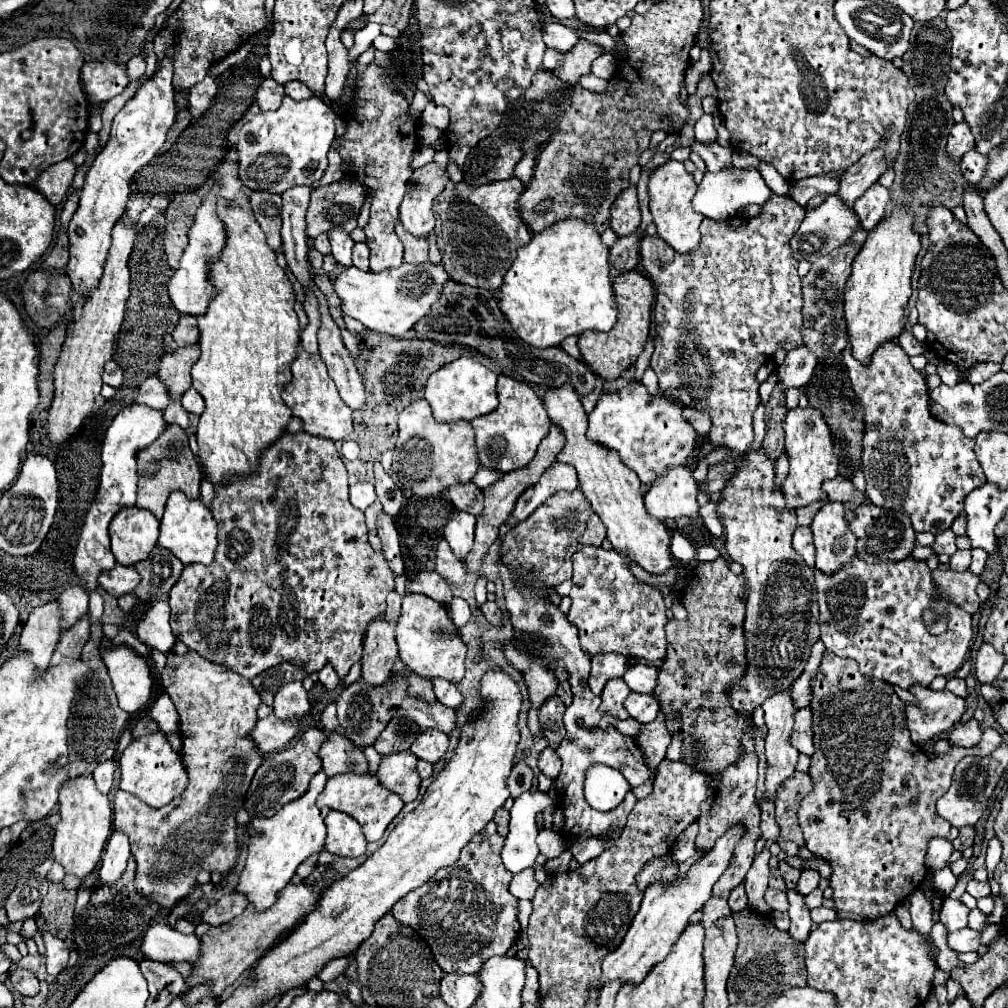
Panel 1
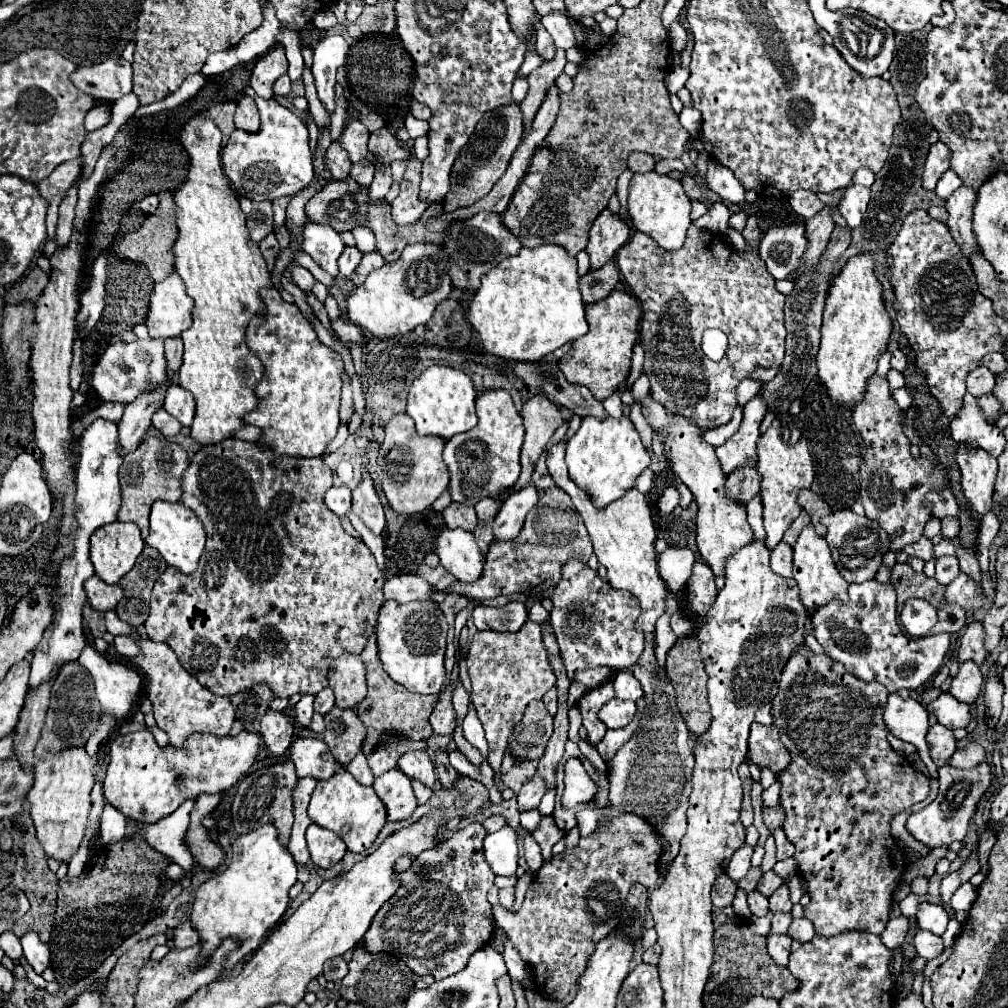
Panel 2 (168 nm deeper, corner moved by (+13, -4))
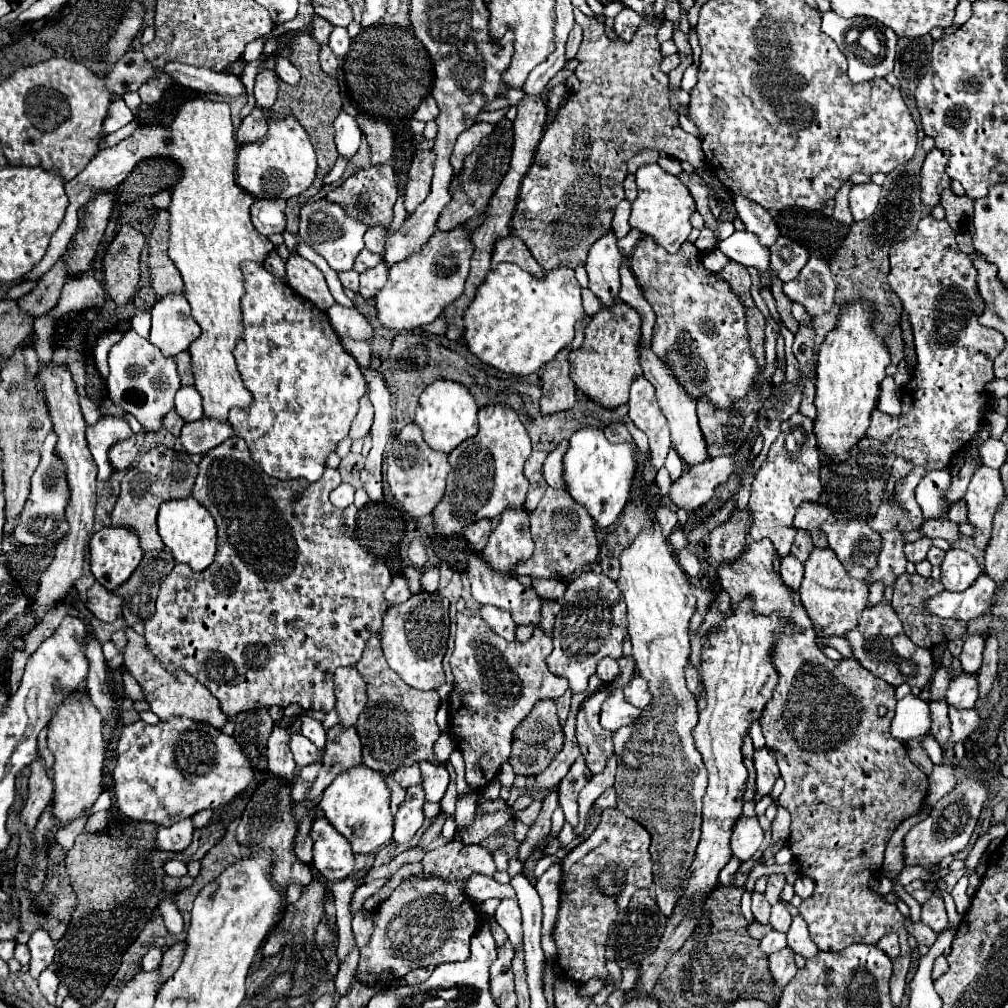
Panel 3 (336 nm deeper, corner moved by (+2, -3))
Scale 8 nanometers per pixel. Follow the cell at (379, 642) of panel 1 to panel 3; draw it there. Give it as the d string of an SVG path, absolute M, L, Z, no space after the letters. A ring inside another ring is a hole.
M338 667L334 673L336 713L344 727L352 727L358 721L366 705L366 681L354 667Z

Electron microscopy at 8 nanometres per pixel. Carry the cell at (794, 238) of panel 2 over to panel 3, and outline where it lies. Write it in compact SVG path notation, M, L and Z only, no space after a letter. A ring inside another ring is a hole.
M780 237L772 247L770 247L770 267L776 273L776 277L786 283L798 277L802 267L808 261L808 251L798 245L796 241L790 241L788 237Z

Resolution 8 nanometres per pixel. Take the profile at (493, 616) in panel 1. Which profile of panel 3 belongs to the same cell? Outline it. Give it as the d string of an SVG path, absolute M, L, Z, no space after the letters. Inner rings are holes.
M484 605L480 609L482 613L482 619L500 635L504 637L506 641L514 641L514 631L516 631L516 623L512 621L512 615L506 613L506 611L500 611L498 607L492 607L492 605Z

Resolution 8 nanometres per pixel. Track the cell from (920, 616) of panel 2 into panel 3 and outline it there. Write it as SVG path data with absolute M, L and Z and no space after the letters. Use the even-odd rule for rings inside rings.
M980 575L972 587L960 593L942 591L926 601L926 609L938 617L950 617L960 621L972 621L980 617L988 607L996 591L996 585L990 577Z

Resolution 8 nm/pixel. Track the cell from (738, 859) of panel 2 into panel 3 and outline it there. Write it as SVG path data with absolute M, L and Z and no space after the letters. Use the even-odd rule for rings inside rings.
M742 815L740 821L736 821L730 839L732 855L736 855L740 861L748 861L760 849L762 841L764 841L764 833L762 827L758 825L758 817Z

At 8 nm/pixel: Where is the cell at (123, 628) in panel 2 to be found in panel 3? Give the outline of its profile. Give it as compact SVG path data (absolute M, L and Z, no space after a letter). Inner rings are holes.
M126 629L126 637L128 637L128 645L124 647L124 665L134 675L138 685L142 687L144 701L150 705L150 711L154 711L162 721L166 721L174 715L182 715L182 717L188 717L194 721L210 723L216 729L224 727L228 717L220 711L216 697L202 683L198 683L192 675L184 673L182 669L176 673L168 673L160 665L160 661L148 651L146 639L142 635L134 633L134 629Z

